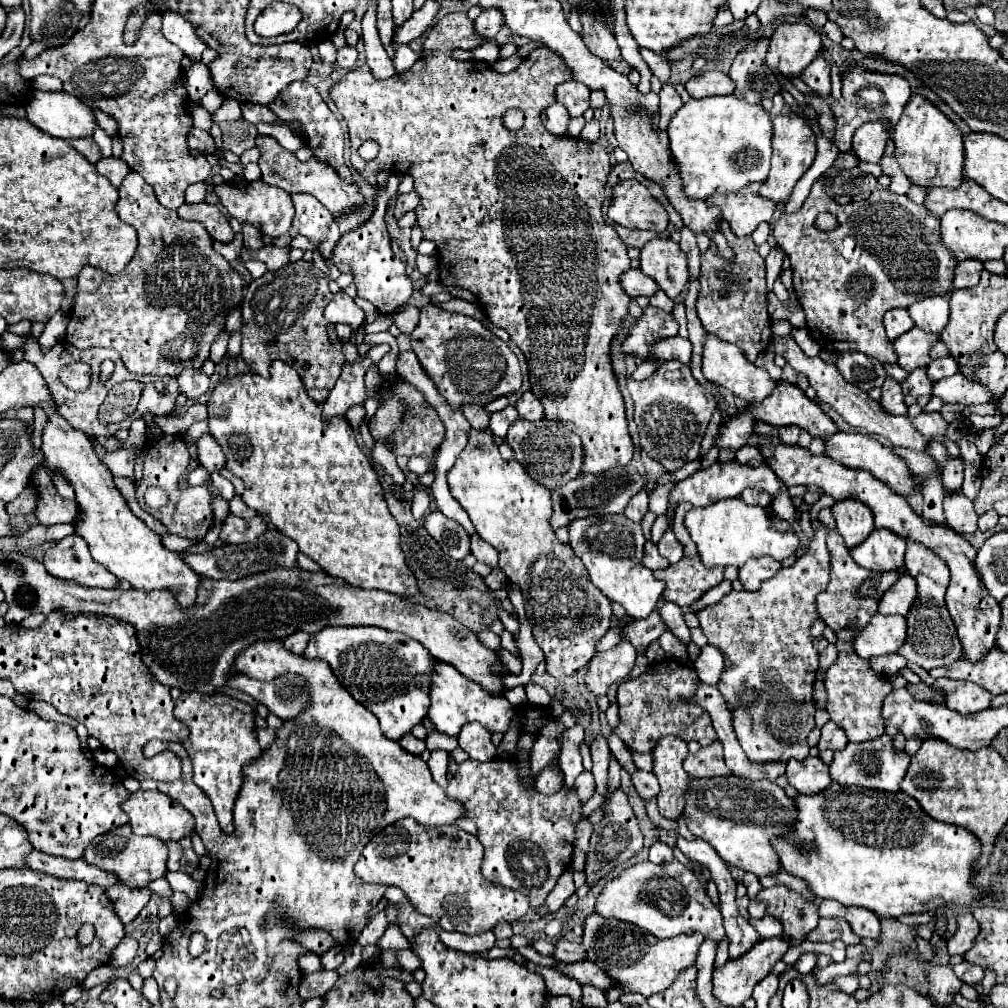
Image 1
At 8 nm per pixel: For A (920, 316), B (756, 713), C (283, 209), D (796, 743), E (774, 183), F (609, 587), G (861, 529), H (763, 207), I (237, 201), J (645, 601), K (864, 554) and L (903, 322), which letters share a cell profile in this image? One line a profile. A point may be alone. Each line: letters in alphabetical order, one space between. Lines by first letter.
A
B D
C I
E
F J
G
H
K
L

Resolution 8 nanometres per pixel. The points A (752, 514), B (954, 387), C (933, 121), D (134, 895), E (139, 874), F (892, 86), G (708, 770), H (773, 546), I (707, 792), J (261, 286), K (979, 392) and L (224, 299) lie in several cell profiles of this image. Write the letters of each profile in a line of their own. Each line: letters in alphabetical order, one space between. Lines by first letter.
A H
B K
C
D
E
F
G
I
J
L

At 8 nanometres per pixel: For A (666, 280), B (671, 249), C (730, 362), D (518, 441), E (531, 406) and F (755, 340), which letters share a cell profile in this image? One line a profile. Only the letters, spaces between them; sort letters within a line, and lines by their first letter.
A B
C
D
E
F

